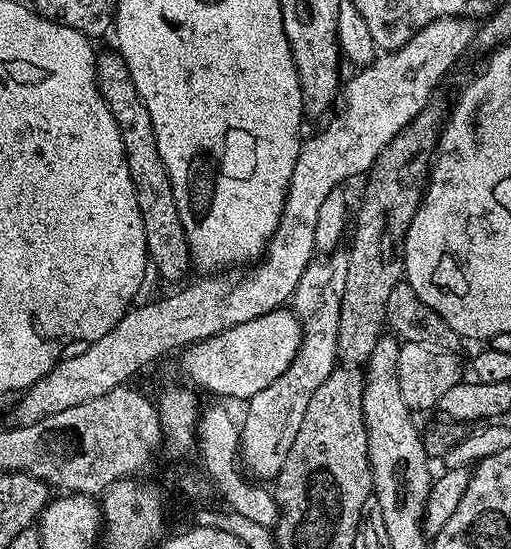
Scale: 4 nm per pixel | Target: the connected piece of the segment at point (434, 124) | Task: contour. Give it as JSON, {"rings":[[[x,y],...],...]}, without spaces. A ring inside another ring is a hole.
{"rings":[[[432,102],[423,108],[391,139],[389,146],[381,150],[381,154],[376,158],[375,165],[369,173],[369,178],[372,178],[373,182],[367,188],[367,197],[364,198],[359,213],[354,213],[353,230],[355,226],[355,233],[351,232],[349,236],[351,252],[346,253],[345,290],[339,296],[341,318],[337,326],[337,357],[344,365],[366,365],[367,359],[373,354],[373,346],[377,346],[379,337],[385,332],[385,313],[389,294],[393,286],[397,286],[404,279],[400,245],[403,243],[403,234],[409,222],[413,222],[413,214],[423,202],[433,157],[439,146],[439,134],[443,131],[445,123],[444,109],[439,109],[437,104]]]}

